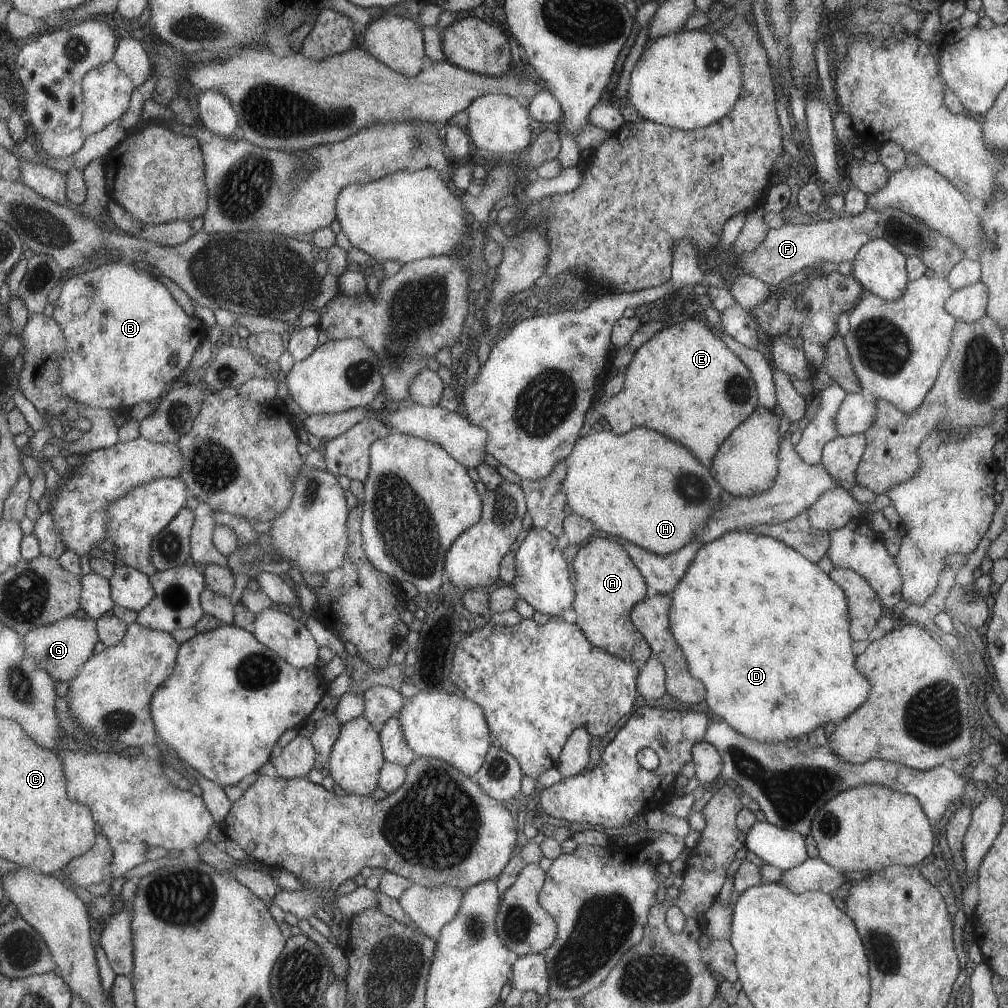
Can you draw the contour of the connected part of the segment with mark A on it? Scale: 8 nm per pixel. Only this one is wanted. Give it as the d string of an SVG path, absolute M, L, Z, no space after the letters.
M596 537L587 541L573 558L575 599L570 605L572 620L591 645L604 652L643 667L649 656L649 646L629 622L629 610L645 597L645 584L640 570L633 565L621 544Z

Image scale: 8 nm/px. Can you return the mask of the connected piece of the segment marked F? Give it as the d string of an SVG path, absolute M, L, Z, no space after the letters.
M866 206L866 208L857 215L849 215L843 211L830 220L815 222L815 224L809 224L804 221L800 225L792 226L791 224L783 224L780 228L777 228L777 230L769 229L765 239L754 252L742 255L741 257L735 257L736 262L731 266L741 266L744 273L754 275L758 280L775 288L775 285L781 282L781 280L805 268L809 270L825 262L834 263L835 265L841 262L851 263L860 247L867 240L873 238L883 238L885 241L888 241L889 244L899 249L905 258L919 258L927 269L931 269L934 275L941 279L946 278L949 272L964 259L964 252L959 245L951 241L948 237L942 236L933 228L930 228L924 221L918 220L916 217L911 217L909 214L903 213L900 209L885 208L884 210L877 211Z

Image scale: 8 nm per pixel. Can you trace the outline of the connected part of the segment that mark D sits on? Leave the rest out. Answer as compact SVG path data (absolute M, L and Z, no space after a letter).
M728 531L709 543L703 543L696 550L693 559L686 567L685 573L678 579L673 591L667 595L671 600L668 609L668 628L684 654L689 674L694 680L700 681L704 689L707 690L705 701L711 712L719 716L719 719L721 718L737 733L767 743L797 738L805 739L805 734L814 728L823 726L829 720L837 722L837 718L847 716L863 700L867 699L870 688L868 681L864 676L859 676L857 670L853 668L853 656L851 656L851 648L849 648L851 646L851 634L848 632L847 598L844 596L843 590L815 563L797 553L795 549L785 545L783 541L777 541L749 531Z

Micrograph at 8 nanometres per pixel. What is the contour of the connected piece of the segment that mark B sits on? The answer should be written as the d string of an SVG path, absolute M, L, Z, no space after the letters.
M121 260L63 281L53 310L54 320L63 330L68 345L60 360L62 392L90 409L122 411L141 401L157 402L167 383L177 379L187 367L205 336L203 324L195 316L187 316L159 280Z

